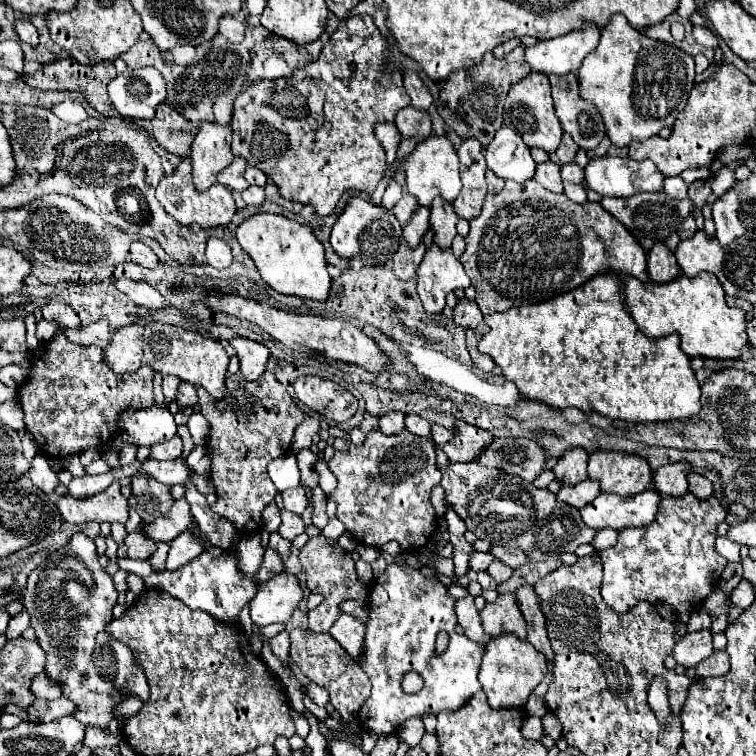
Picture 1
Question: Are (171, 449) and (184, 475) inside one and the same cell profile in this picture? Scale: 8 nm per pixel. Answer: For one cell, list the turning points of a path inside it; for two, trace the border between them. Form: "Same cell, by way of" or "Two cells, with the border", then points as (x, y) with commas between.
Two cells, with the border (149, 459), (155, 459), (158, 461), (173, 461), (177, 460), (178, 457), (181, 457)

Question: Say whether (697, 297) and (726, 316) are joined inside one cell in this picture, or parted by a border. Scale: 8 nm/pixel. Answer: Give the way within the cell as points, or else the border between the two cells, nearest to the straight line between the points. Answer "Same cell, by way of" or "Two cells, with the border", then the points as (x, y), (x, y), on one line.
Same cell, by way of (708, 307)

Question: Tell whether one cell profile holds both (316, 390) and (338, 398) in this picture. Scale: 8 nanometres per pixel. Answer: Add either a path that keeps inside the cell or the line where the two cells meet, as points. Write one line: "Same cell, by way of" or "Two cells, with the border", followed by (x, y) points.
Same cell, by way of (327, 393)

